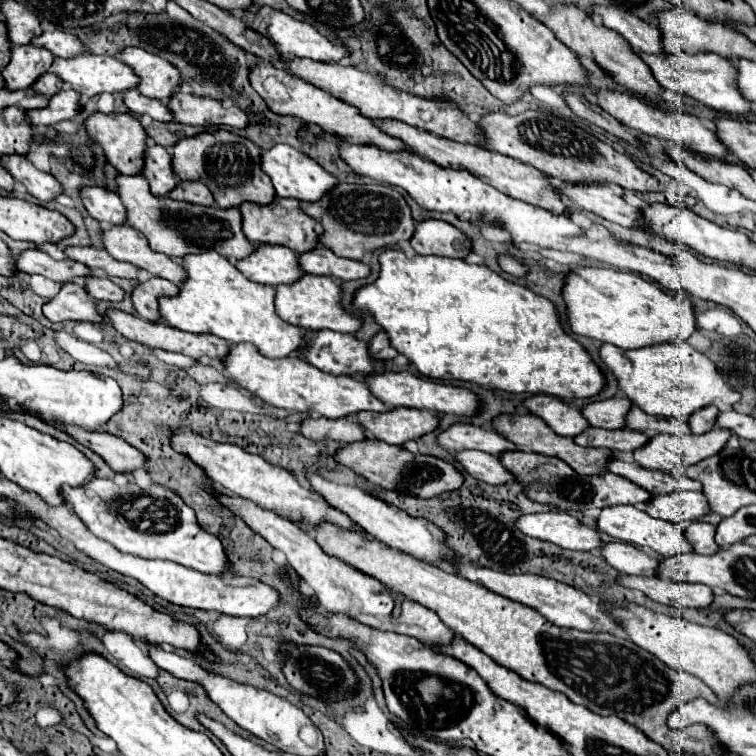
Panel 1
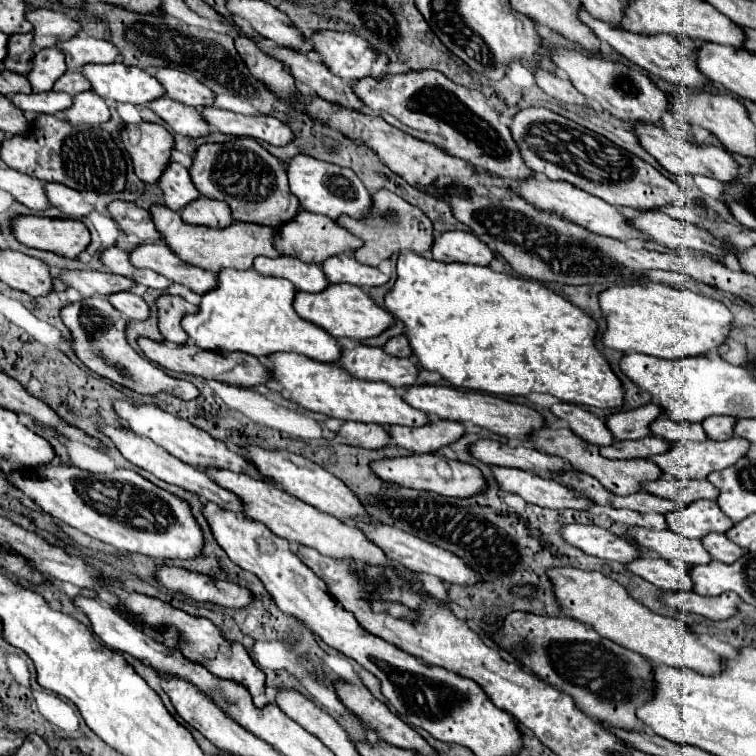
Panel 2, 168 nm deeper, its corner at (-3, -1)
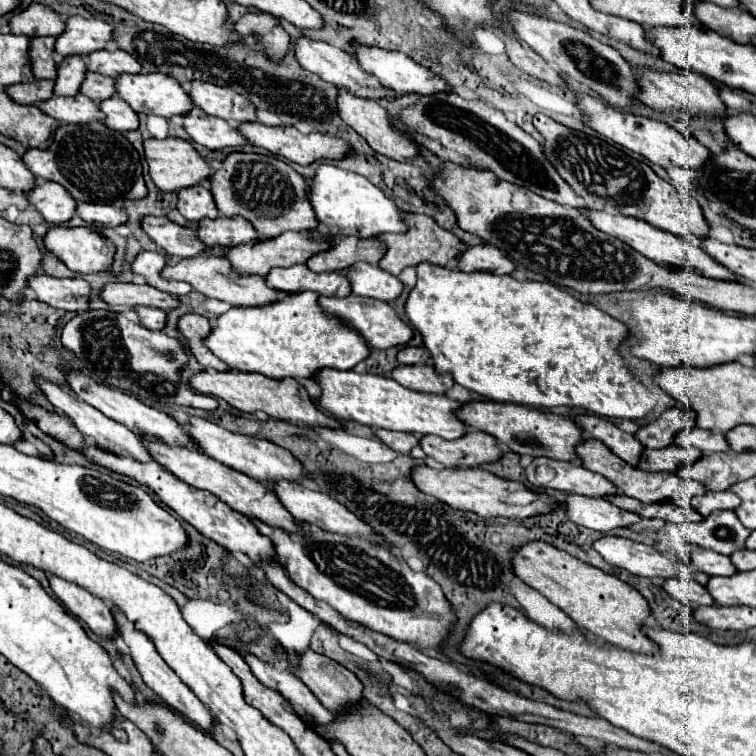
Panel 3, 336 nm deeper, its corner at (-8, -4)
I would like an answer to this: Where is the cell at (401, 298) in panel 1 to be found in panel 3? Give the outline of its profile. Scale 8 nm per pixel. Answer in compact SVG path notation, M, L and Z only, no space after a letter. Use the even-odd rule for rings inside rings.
M418 264L416 270L418 284L408 296L406 314L422 334L436 370L452 374L460 386L496 402L544 408L566 404L604 418L640 420L654 410L654 394L630 372L618 354L618 346L628 338L628 328L620 320L576 300L550 282L518 282L512 276L480 272L466 274L458 268L450 270L434 264Z

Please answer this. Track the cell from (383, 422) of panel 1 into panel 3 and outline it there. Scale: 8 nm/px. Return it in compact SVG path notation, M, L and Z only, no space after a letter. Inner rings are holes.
M470 430L458 440L440 440L440 436L422 436L420 446L436 462L452 468L470 468L490 464L502 458L498 440L486 432Z

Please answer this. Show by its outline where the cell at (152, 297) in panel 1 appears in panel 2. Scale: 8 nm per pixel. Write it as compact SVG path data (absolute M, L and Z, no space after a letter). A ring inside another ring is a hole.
M159 295L157 297L157 317L159 317L159 331L167 341L183 345L187 341L185 331L181 329L181 317L185 313L195 313L197 305L191 305L179 295Z

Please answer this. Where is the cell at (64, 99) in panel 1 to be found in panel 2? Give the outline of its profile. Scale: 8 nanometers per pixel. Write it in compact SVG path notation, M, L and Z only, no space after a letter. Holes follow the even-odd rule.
M93 91L77 93L73 95L73 105L63 111L65 121L71 125L81 125L81 123L105 123L109 121L109 107L107 103L95 95Z

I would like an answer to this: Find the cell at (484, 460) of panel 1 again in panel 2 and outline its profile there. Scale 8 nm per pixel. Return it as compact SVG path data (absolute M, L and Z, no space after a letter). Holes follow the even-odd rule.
M491 465L491 473L501 491L517 493L527 503L535 503L549 509L589 509L591 507L589 499L571 493L565 485L553 479L543 479L529 471L509 469L499 465Z

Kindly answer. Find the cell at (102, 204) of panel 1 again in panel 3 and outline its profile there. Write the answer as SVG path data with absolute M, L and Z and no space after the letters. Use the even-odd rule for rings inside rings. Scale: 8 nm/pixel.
M146 216L142 218L142 228L158 246L162 246L174 258L192 258L200 256L206 250L194 230L178 226L168 218Z

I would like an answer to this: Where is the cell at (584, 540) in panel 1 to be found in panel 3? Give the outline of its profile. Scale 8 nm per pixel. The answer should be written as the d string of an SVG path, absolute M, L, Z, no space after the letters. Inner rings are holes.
M604 536L594 542L594 548L602 554L602 558L618 568L624 568L636 576L644 578L692 578L686 562L670 562L656 548L638 544L618 536Z

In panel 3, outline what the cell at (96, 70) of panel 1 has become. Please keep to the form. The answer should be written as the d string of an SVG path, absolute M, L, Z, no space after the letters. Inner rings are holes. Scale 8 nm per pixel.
M122 74L116 78L116 92L138 114L156 114L172 118L172 116L186 116L186 112L194 108L194 102L190 100L188 92L178 84L178 80L162 74Z

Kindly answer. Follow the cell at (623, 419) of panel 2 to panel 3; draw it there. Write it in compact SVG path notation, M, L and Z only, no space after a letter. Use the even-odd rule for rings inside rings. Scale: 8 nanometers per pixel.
M674 406L666 410L656 422L640 428L636 432L636 438L650 450L666 448L670 442L674 442L674 436L682 430L688 430L696 426L696 414L682 406Z

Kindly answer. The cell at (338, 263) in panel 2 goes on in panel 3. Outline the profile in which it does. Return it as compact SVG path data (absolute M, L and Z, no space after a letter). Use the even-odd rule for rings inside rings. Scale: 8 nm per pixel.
M366 262L350 266L350 270L346 270L344 276L352 282L352 292L356 296L394 302L404 290L404 284L396 276L388 274L386 270L380 270L380 266L372 266Z

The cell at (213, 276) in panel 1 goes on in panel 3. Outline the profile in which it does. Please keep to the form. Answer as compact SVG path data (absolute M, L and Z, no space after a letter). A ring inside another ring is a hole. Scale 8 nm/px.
M300 292L300 294L284 294L282 300L258 306L258 308L232 308L218 318L218 326L204 340L206 346L228 366L240 372L258 372L274 380L282 378L314 378L322 368L336 370L352 370L358 362L366 360L370 354L370 346L366 340L344 320L336 316L324 314L318 304L316 292Z

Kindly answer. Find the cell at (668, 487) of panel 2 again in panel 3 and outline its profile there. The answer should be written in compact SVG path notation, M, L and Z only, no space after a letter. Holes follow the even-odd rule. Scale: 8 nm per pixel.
M724 490L724 492L708 492L704 496L692 498L692 506L704 518L710 512L714 512L714 510L732 510L732 508L738 508L738 504L742 504L742 500L738 500L738 496L734 496L734 492L730 492L730 490Z

